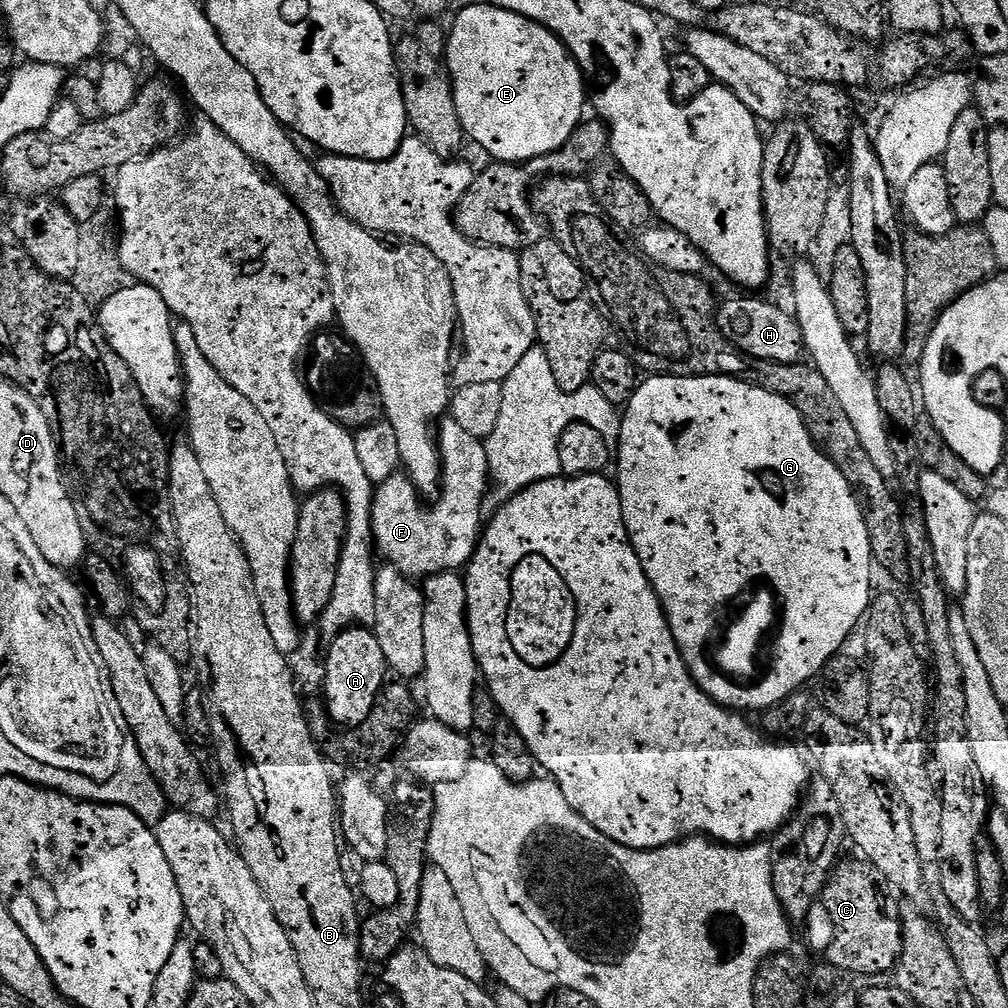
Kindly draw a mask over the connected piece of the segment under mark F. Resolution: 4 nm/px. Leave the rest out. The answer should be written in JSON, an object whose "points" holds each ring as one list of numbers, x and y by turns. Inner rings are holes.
{"points":[[450,418,439,421,438,443,442,483,433,508,424,508,425,501,404,474,391,476,379,484,372,503,375,551,381,557,384,555,391,567,409,578,427,578,437,576,439,572,463,569,476,553,476,545,482,535,480,511,485,511,485,496,490,489,483,443,466,434,466,430]]}

